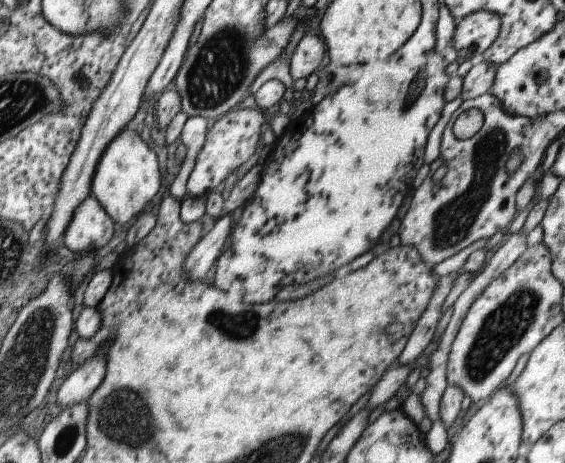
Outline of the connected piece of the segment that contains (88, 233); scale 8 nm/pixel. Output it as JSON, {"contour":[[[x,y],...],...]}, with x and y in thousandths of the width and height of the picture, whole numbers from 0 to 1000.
{"contour":[[[156,421],[152,438],[131,464],[127,482],[120,486],[115,529],[145,551],[152,542],[168,542],[182,536],[202,508],[204,477],[184,456],[166,421]]]}

